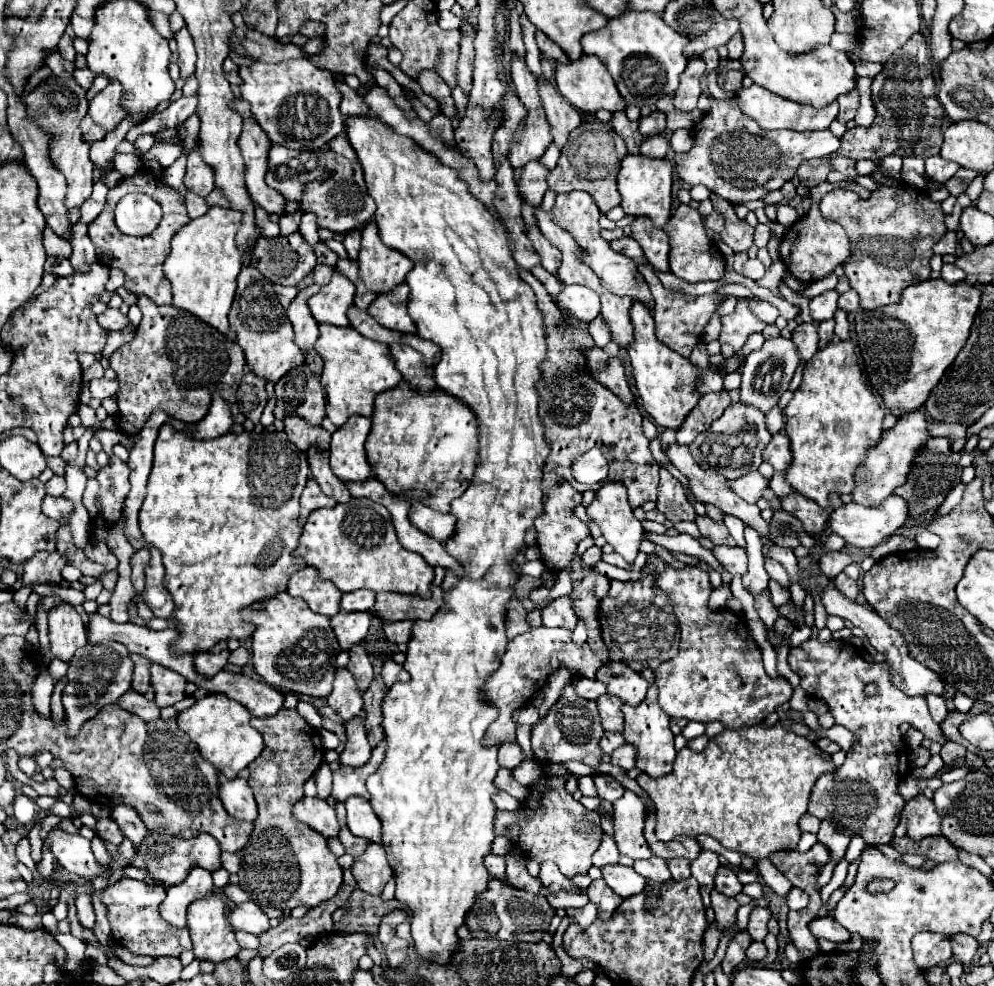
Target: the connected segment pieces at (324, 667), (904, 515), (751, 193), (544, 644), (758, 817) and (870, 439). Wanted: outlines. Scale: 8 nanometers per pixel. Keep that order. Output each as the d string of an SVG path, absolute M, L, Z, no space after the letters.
M286 591L270 597L270 601L258 601L254 609L266 609L256 613L258 623L252 635L252 665L256 673L276 689L284 693L304 693L312 697L326 697L332 689L336 673L336 657L340 653L334 629L330 629L330 617L314 613L302 597L290 597Z
M890 495L880 507L864 507L864 505L858 505L858 503L848 503L848 505L842 505L838 511L834 511L828 519L828 531L830 533L836 533L840 535L846 543L854 545L854 547L862 547L862 549L868 549L868 547L876 547L880 545L886 537L894 535L894 531L908 519L908 505L906 501L902 501L902 497L896 497L896 495Z
M712 101L712 109L704 115L704 119L694 127L694 147L688 153L676 153L676 173L682 181L696 185L706 185L712 193L730 201L732 205L748 203L754 199L762 199L768 191L780 189L786 181L790 181L804 159L820 159L832 155L840 149L840 139L834 137L830 129L826 131L762 131L754 119L746 117L736 101Z
M536 627L528 633L522 633L518 637L514 637L508 643L506 653L502 655L500 667L496 673L490 675L490 679L484 685L484 697L496 705L500 709L498 719L488 727L486 731L486 741L484 745L502 745L506 741L514 741L514 729L516 723L512 721L512 713L514 709L522 707L526 701L530 701L538 691L540 691L540 681L542 685L546 683L546 679L558 671L558 669L568 669L574 673L574 677L586 677L586 679L594 679L596 671L606 665L592 649L590 643L582 643L576 645L572 641L572 631L570 629L562 629L562 627Z
M780 721L772 727L758 723L754 727L724 729L720 735L710 739L708 747L700 753L684 747L676 753L674 771L664 777L650 777L642 773L636 781L648 793L656 805L656 837L670 841L682 833L696 837L700 833L718 839L726 849L740 851L752 859L768 857L782 847L796 847L800 841L800 817L808 811L808 797L818 775L834 771L832 757L818 749L808 737L788 731Z
M852 341L830 343L816 351L804 367L804 379L784 409L786 435L792 443L794 459L786 479L794 491L810 497L820 507L828 505L830 493L852 493L854 473L866 453L882 435L886 409L880 395L868 385Z

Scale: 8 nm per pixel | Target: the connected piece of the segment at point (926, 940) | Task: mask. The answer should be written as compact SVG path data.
M918 933L912 937L914 961L920 969L930 969L952 957L950 937L942 937L942 933Z

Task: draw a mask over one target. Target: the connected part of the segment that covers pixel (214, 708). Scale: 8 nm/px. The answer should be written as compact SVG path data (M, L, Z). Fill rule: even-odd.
M208 693L178 715L178 725L198 745L200 753L226 777L236 777L262 753L262 735L250 727L252 713L224 693Z

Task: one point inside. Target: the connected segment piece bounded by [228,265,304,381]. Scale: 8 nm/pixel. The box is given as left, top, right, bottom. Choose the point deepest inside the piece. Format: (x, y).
(266, 336)

